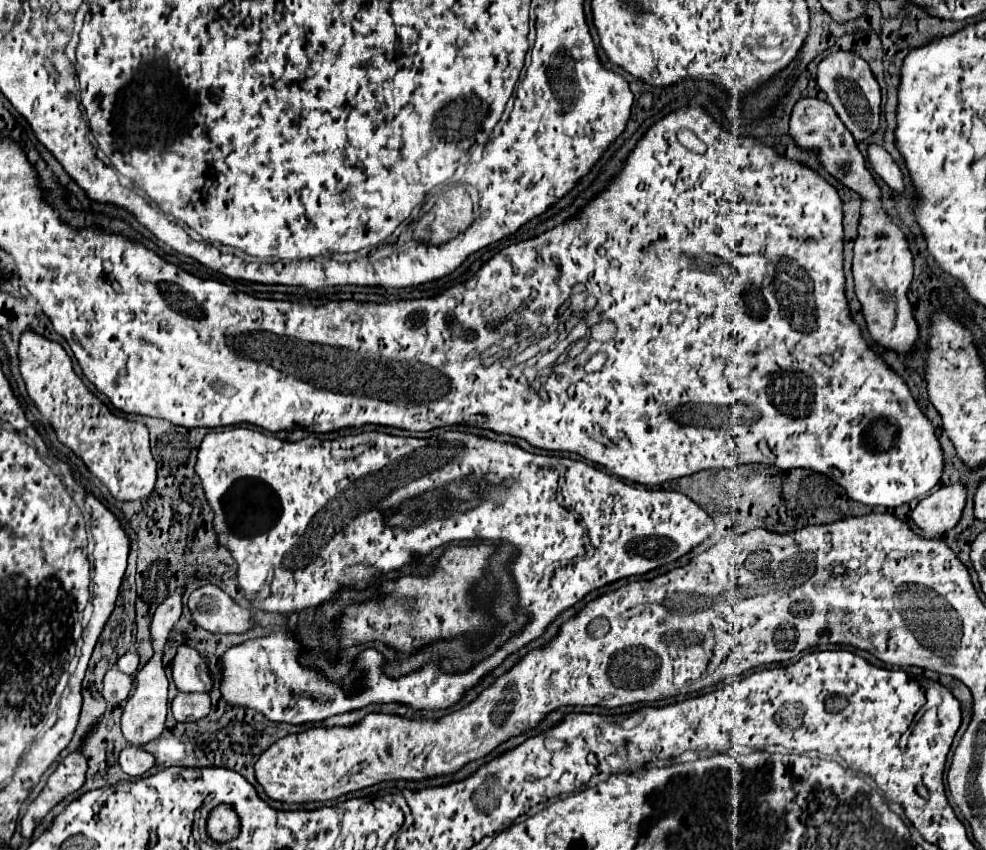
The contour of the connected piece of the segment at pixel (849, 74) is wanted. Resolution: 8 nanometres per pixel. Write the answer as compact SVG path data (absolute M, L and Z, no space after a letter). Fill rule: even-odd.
M840 50L818 64L818 86L826 94L828 104L836 110L842 124L856 138L856 142L870 142L876 130L880 128L882 94L881 88L860 88L860 86L878 86L868 64L854 52Z

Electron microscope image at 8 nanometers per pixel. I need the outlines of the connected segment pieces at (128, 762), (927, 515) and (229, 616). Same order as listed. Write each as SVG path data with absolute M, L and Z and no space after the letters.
M126 746L120 752L120 766L132 778L144 776L154 766L154 762L156 758L150 752L146 752L142 746Z
M950 484L920 500L912 512L912 520L924 532L944 534L958 524L964 506L966 506L964 484Z
M210 584L190 594L188 608L194 622L212 634L244 634L254 626L246 608Z

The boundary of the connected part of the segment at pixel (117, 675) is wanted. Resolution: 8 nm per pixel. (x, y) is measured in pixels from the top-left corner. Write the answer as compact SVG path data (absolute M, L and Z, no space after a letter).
M110 668L104 676L104 698L108 704L120 704L128 698L134 686L134 676L120 672L118 668Z

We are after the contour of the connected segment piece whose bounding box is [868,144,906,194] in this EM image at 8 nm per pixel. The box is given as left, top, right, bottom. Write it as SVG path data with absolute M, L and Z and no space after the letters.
M870 144L870 146L868 146L868 156L870 156L872 170L874 170L896 194L902 194L902 192L906 190L904 178L902 178L902 170L900 170L898 164L892 160L892 156L890 156L882 146L876 146L876 144Z

